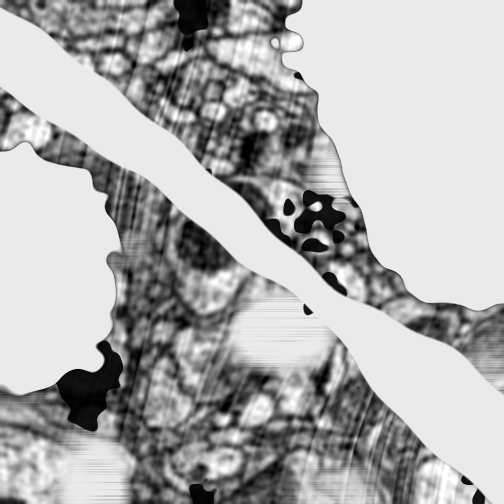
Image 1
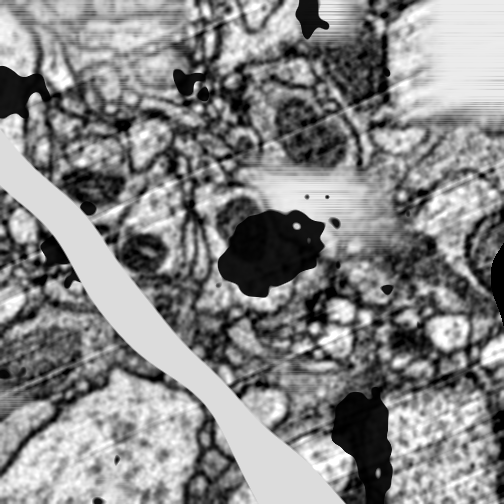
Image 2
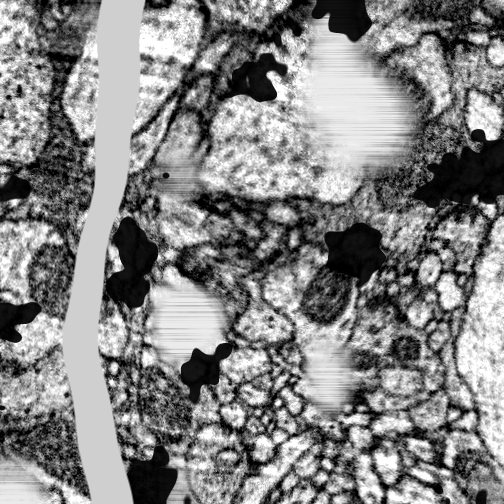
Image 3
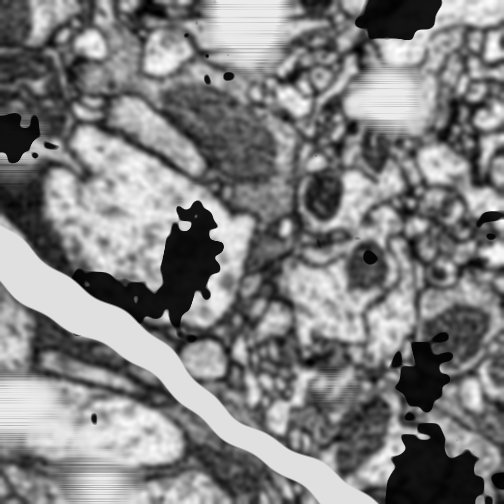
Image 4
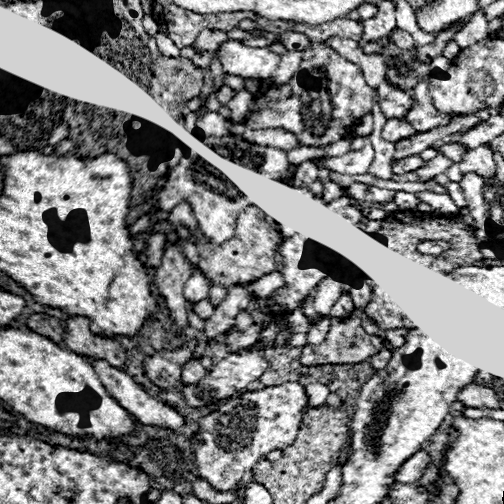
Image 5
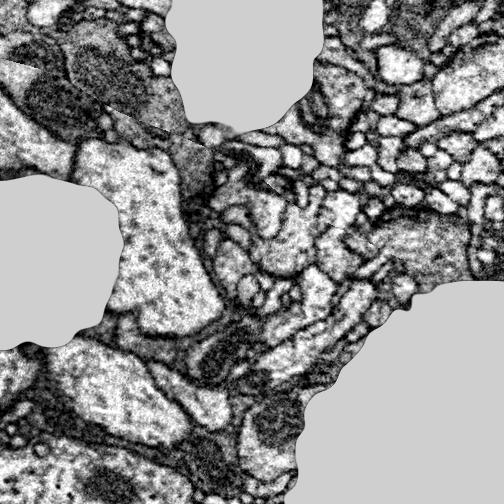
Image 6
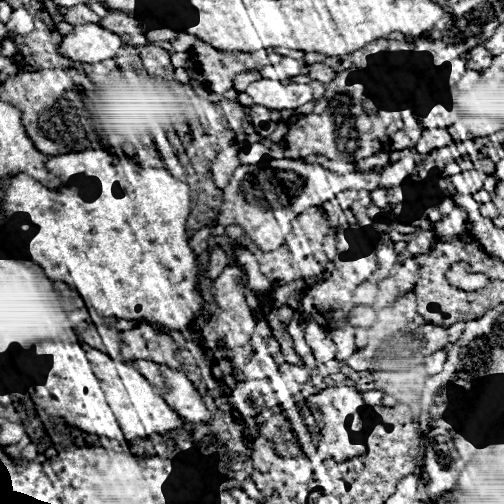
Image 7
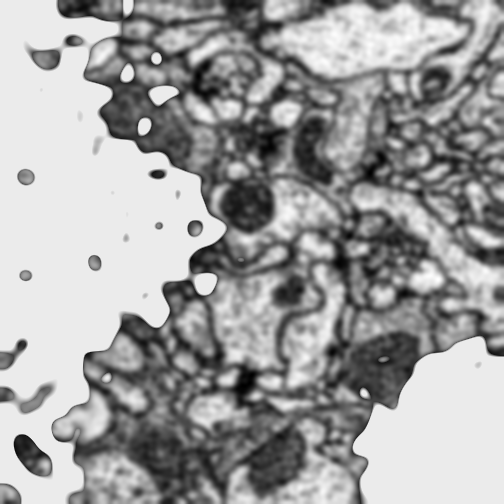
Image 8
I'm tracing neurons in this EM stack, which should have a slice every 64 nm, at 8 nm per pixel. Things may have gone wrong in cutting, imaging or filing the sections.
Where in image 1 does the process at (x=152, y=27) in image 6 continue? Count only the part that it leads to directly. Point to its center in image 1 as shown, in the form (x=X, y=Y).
(x=183, y=86)

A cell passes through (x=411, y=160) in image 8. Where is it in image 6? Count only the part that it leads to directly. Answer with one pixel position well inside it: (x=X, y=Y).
(x=390, y=126)

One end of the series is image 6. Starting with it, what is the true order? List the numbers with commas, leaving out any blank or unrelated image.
6, 5, 7, 3, 1, 8, 4, 2

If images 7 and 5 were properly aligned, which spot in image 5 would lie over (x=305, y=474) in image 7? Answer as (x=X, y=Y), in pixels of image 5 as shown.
(x=242, y=468)

